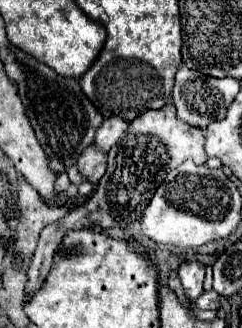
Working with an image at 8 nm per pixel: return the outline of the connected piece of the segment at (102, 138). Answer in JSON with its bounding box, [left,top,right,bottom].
[95,117,129,151]

